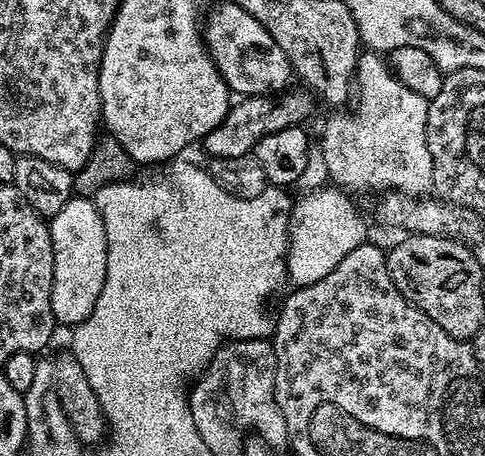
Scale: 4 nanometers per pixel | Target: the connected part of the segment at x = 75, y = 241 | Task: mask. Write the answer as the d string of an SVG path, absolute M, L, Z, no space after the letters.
M72 198L56 216L50 217L51 245L55 251L53 262L53 290L51 305L60 325L74 326L85 322L101 298L107 273L107 239L103 216L91 198Z

